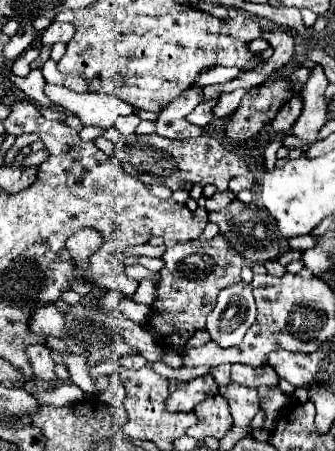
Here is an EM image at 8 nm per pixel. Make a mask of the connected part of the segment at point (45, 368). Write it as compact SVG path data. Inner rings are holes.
M34 344L34 346L28 346L26 350L30 362L32 362L32 370L36 374L36 378L40 380L46 380L46 382L58 382L58 374L54 372L54 358L52 358L52 350L48 346L40 346L40 344Z

